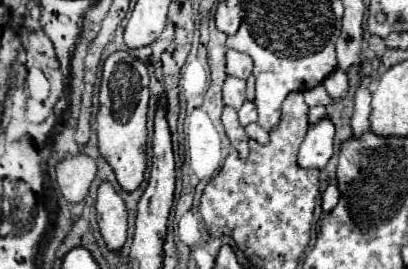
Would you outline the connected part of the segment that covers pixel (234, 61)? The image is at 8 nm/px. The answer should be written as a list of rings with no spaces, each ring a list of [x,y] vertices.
[[[229,50],[227,52],[227,72],[231,76],[239,76],[239,78],[247,78],[253,72],[253,60],[237,50]]]

